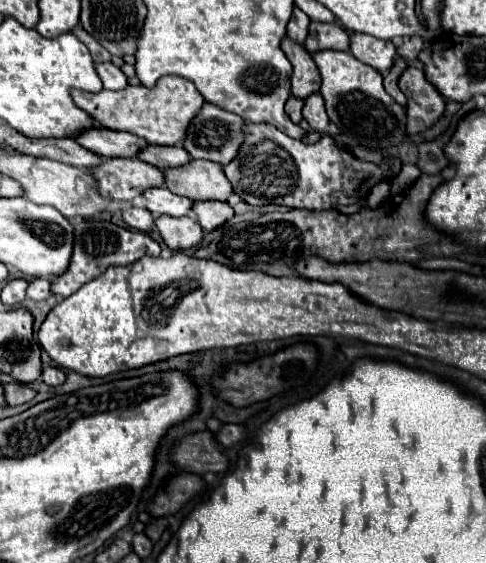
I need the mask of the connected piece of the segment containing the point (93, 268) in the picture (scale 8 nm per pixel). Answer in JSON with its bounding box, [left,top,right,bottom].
[51,219,161,299]

